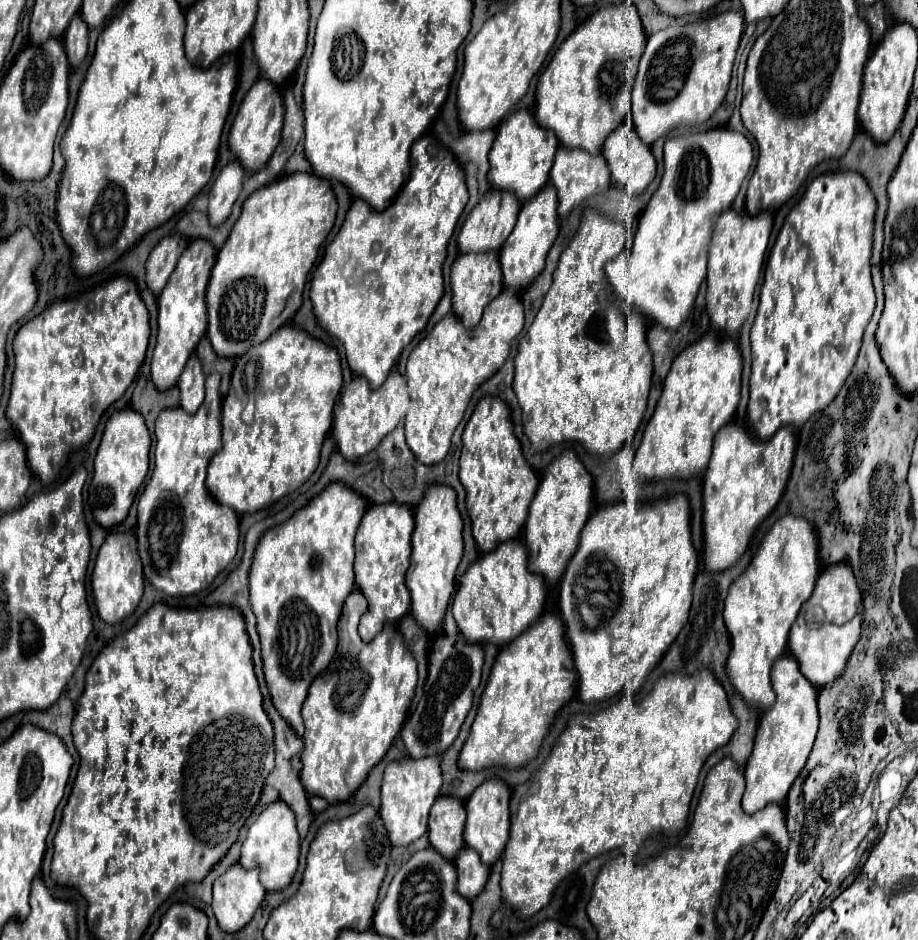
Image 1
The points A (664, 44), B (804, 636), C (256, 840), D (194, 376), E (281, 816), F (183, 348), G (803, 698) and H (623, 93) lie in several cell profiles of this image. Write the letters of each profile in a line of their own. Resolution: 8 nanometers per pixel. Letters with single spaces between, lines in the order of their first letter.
A
B
C E
D
F
G
H

